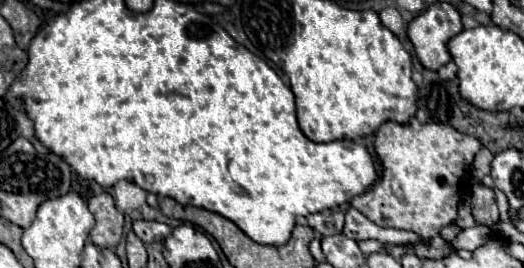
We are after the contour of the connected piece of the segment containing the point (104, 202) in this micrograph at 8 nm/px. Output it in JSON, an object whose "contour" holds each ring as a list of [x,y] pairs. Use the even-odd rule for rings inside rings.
{"contour":[[[109,192],[93,196],[89,200],[89,210],[95,216],[95,228],[89,240],[101,248],[117,248],[123,238],[123,214],[115,208]]]}

